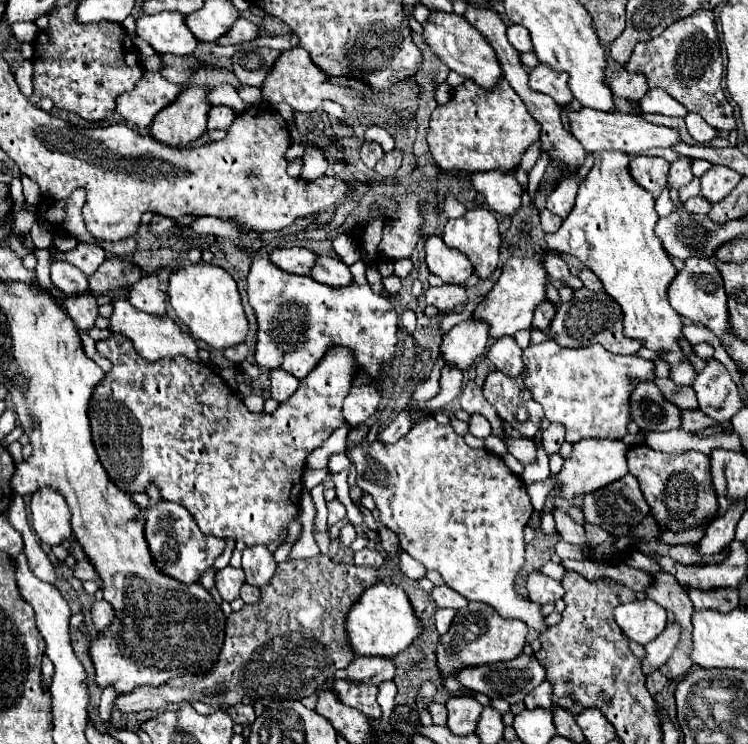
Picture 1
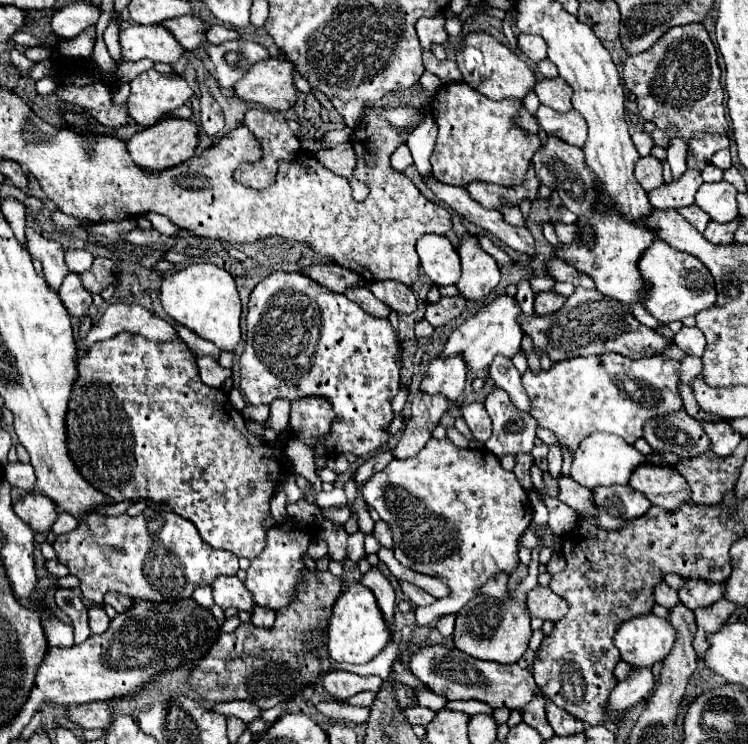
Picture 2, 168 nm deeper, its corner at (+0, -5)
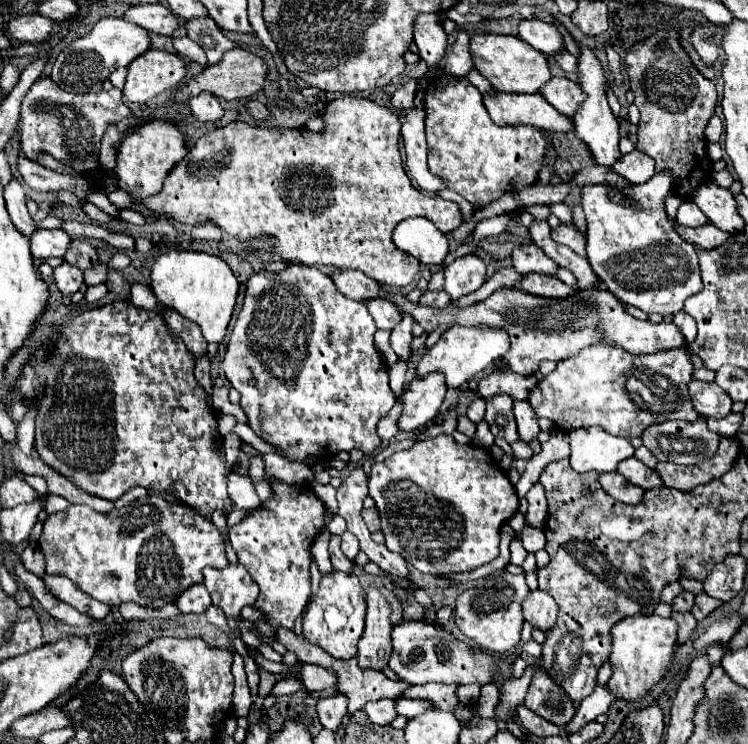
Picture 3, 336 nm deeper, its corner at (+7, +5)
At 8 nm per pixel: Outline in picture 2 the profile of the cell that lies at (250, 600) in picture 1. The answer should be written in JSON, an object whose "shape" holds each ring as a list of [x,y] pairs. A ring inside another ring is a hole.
{"shape":[[[258,604],[252,606],[252,624],[254,626],[270,628],[274,624],[274,616],[276,616],[276,612],[272,612],[270,608],[260,608]]]}

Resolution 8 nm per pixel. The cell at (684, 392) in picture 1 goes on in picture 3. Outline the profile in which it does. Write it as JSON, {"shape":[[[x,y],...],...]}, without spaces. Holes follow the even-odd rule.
{"shape":[[[693,380],[689,384],[689,394],[695,410],[703,418],[723,418],[731,412],[731,398],[715,384]]]}

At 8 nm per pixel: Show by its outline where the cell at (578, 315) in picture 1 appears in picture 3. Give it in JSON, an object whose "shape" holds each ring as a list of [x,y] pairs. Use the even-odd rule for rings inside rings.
{"shape":[[[341,270],[331,276],[337,288],[351,300],[367,302],[373,298],[385,298],[393,302],[397,308],[401,308],[405,314],[409,314],[415,322],[423,326],[425,334],[431,334],[439,326],[449,330],[451,326],[489,326],[489,328],[501,328],[511,338],[511,350],[501,356],[495,364],[511,368],[511,372],[521,376],[531,376],[539,370],[541,360],[565,360],[577,354],[581,348],[589,344],[597,344],[599,340],[623,346],[629,354],[641,356],[641,354],[655,354],[657,350],[671,350],[671,348],[683,348],[685,336],[675,328],[675,324],[653,324],[643,322],[633,316],[629,316],[623,310],[623,304],[609,292],[609,290],[579,290],[575,296],[563,298],[563,300],[551,300],[551,298],[539,298],[533,294],[527,294],[519,288],[503,288],[493,292],[487,300],[481,300],[467,308],[425,308],[419,304],[409,302],[403,294],[389,294],[383,290],[373,278],[365,276],[359,270]]]}

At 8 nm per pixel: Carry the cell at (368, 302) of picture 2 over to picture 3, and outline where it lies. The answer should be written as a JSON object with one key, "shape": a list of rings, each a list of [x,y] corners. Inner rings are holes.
{"shape":[[[381,298],[369,300],[369,302],[365,302],[365,306],[369,308],[369,314],[373,316],[377,328],[381,328],[381,330],[389,330],[391,332],[401,322],[399,310],[387,300],[381,300]]]}

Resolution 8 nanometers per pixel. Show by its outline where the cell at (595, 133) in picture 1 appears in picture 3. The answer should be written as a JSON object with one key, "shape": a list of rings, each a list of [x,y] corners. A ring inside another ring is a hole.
{"shape":[[[495,90],[495,94],[483,96],[483,104],[499,126],[529,124],[553,132],[571,130],[571,120],[559,114],[541,94],[505,94]]]}

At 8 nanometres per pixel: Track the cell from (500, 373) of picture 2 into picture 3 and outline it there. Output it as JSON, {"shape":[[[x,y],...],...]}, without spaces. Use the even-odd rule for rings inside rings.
{"shape":[[[515,400],[513,408],[515,408],[515,418],[517,418],[519,440],[523,440],[525,444],[531,444],[533,440],[537,440],[537,434],[541,432],[537,424],[537,416],[533,414],[533,408],[529,406],[527,400]]]}

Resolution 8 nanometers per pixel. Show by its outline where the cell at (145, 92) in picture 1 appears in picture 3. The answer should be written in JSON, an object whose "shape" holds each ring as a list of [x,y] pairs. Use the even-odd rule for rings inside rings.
{"shape":[[[147,50],[127,68],[123,96],[129,102],[141,104],[165,90],[175,90],[185,78],[185,62],[167,50]]]}

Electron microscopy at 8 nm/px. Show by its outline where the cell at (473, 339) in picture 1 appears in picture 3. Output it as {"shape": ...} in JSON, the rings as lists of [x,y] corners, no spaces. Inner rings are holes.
{"shape":[[[429,374],[421,380],[415,378],[401,394],[403,412],[397,420],[399,430],[411,432],[433,420],[445,398],[445,392],[445,378],[441,374]]]}

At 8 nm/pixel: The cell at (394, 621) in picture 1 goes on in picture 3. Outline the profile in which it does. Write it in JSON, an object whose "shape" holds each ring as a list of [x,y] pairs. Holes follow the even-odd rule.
{"shape":[[[331,572],[321,578],[317,594],[309,598],[303,614],[303,636],[339,660],[357,656],[357,642],[365,628],[365,592],[357,576]]]}

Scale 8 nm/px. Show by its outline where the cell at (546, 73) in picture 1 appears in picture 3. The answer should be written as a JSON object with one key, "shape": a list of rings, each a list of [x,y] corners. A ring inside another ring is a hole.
{"shape":[[[551,78],[541,88],[541,94],[557,112],[565,114],[567,118],[573,118],[577,106],[581,106],[581,102],[585,100],[585,92],[569,78]]]}

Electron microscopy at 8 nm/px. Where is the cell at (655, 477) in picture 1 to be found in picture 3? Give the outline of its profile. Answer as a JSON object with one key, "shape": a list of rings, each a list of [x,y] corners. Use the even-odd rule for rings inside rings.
{"shape":[[[631,456],[629,460],[623,460],[623,462],[617,466],[617,472],[623,474],[631,484],[641,486],[643,490],[661,486],[661,480],[659,480],[659,476],[655,474],[655,470],[647,468],[647,466],[645,466],[643,462],[639,462],[635,456]]]}

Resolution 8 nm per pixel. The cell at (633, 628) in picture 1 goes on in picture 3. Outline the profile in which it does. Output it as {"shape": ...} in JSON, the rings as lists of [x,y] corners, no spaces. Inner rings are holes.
{"shape":[[[657,614],[629,616],[613,626],[611,636],[613,650],[609,664],[613,668],[613,676],[605,686],[609,686],[609,690],[613,690],[619,700],[639,702],[671,670],[677,644],[677,622],[673,618],[661,618]]]}

